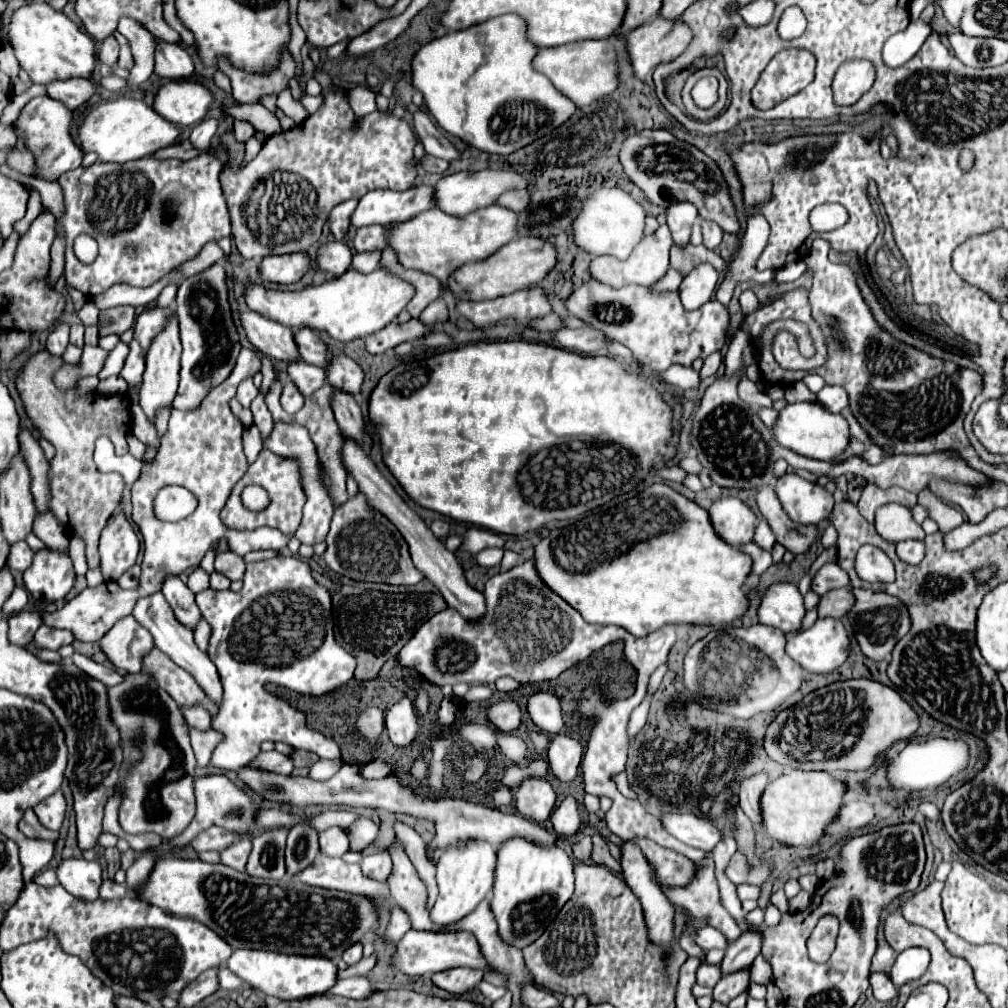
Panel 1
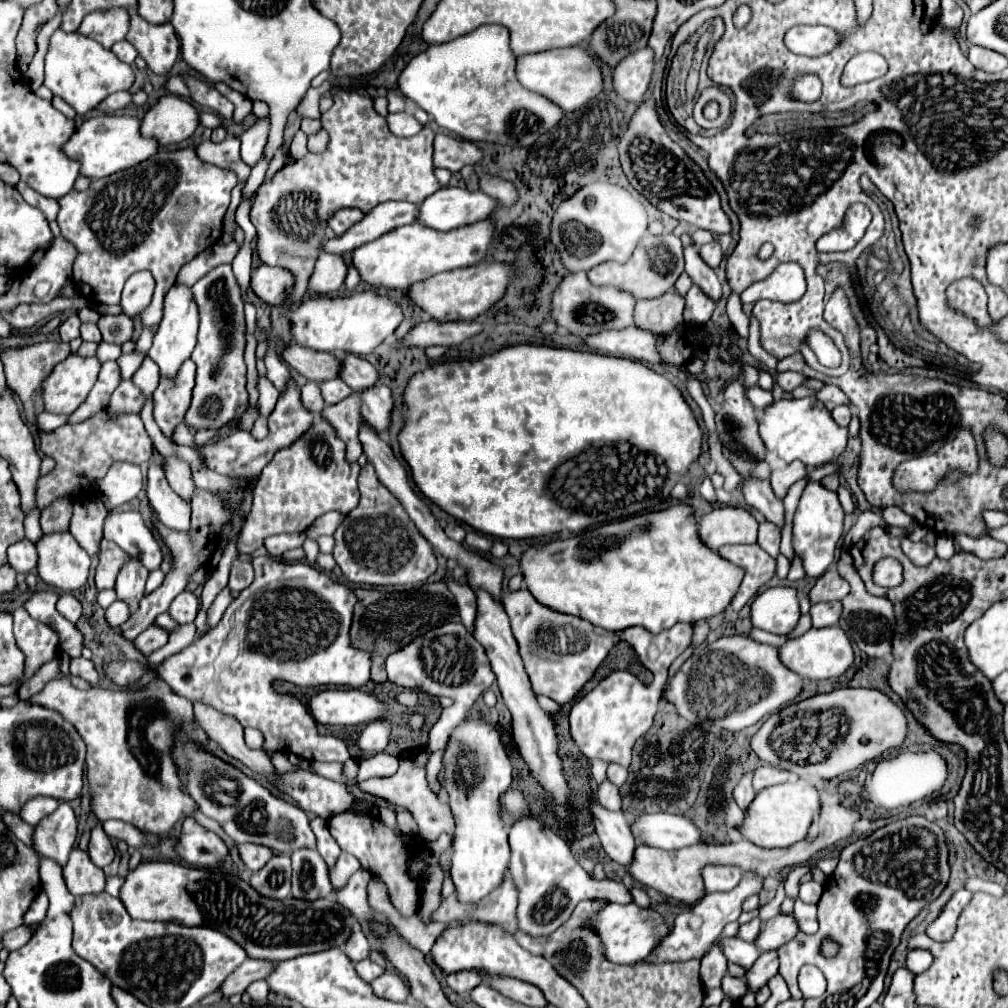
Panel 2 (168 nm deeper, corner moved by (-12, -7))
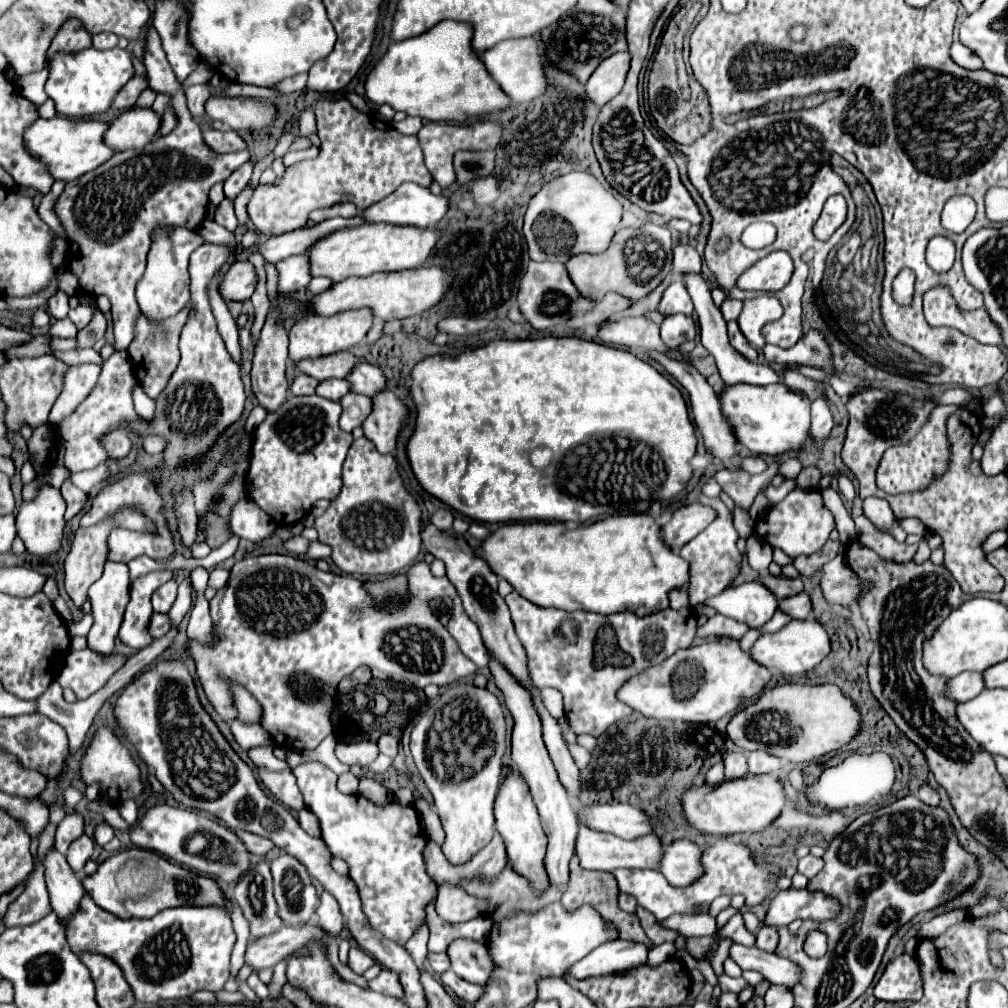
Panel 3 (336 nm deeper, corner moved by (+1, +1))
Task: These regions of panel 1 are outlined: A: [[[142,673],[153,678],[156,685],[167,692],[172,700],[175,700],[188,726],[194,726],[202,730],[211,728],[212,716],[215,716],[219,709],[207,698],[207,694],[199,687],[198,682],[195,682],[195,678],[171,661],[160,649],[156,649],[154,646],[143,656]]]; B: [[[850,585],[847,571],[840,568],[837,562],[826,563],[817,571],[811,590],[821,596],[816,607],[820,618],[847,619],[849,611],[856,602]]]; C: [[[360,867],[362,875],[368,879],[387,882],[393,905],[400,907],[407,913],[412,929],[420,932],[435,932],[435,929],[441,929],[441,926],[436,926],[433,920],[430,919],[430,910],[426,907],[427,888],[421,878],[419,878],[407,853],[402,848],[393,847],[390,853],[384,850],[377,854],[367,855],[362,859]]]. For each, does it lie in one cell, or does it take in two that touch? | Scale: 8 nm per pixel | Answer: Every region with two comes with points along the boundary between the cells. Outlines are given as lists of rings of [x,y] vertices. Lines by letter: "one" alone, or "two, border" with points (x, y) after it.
A: two, border (180, 708), (186, 705), (201, 703), (212, 715)
B: two, border (850, 587), (834, 588), (821, 596)
C: two, border (389, 853), (391, 869), (386, 881)

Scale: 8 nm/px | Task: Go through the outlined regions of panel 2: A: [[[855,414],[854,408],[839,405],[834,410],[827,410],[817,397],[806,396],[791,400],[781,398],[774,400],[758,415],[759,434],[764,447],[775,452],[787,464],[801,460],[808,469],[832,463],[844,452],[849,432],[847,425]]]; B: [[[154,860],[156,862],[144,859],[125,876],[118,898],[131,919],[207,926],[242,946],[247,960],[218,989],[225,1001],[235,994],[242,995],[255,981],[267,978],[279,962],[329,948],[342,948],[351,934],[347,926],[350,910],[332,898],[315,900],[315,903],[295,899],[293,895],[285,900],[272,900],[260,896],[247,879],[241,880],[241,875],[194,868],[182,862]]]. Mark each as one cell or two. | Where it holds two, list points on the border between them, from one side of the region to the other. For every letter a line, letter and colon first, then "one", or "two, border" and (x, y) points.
A: two, border (830, 411), (831, 418), (840, 426), (846, 427)
B: two, border (248, 958), (270, 959), (277, 963)

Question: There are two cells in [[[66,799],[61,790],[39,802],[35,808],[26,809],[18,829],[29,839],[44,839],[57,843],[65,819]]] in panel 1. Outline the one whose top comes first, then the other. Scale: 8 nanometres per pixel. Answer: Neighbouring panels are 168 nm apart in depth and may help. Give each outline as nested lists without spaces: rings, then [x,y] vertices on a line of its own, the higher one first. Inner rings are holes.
[[[61,790],[55,791],[51,796],[46,797],[34,808],[37,818],[47,829],[60,831],[65,819],[66,799]]]
[[[34,808],[26,809],[26,813],[23,815],[22,820],[19,821],[18,829],[28,837],[29,839],[44,839],[52,841],[53,844],[57,843],[59,839],[59,831],[47,829],[43,826],[37,818]]]

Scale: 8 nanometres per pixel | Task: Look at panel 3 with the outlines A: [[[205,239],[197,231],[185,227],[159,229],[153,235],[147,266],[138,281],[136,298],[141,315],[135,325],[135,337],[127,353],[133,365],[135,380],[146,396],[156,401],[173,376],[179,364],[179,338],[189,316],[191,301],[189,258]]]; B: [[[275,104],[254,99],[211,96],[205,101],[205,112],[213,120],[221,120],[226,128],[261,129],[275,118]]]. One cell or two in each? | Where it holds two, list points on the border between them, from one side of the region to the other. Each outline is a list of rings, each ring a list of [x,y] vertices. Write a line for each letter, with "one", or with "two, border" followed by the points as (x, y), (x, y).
A: two, border (188, 305), (175, 315), (161, 322), (151, 322), (141, 315)
B: one

